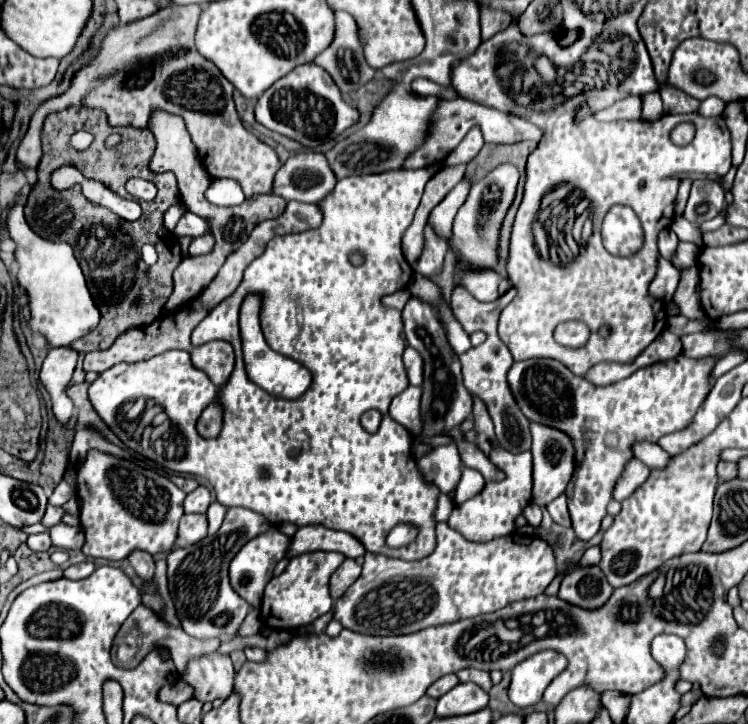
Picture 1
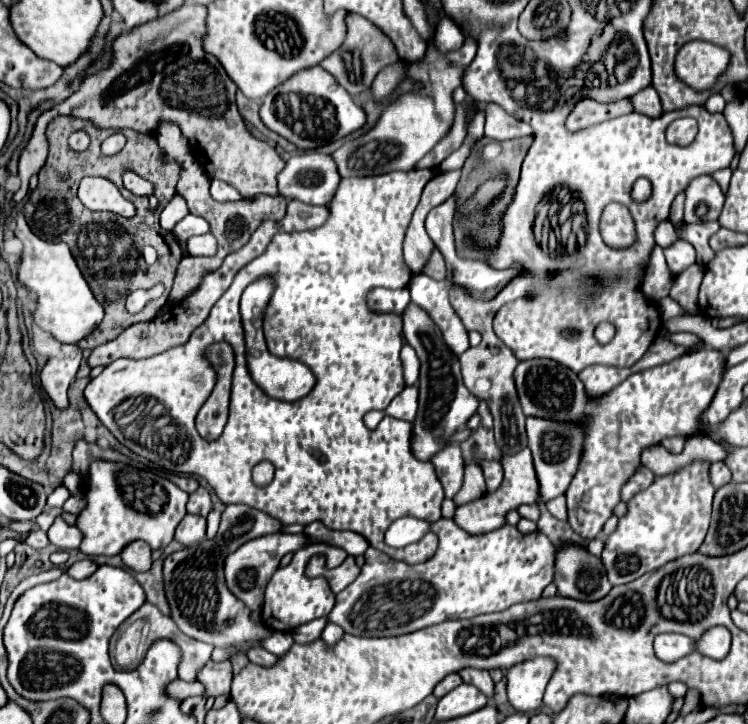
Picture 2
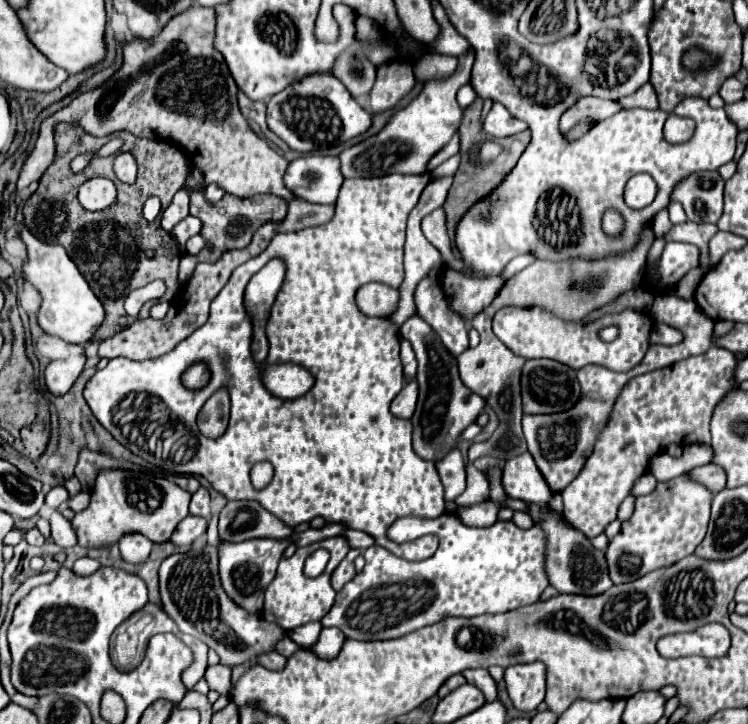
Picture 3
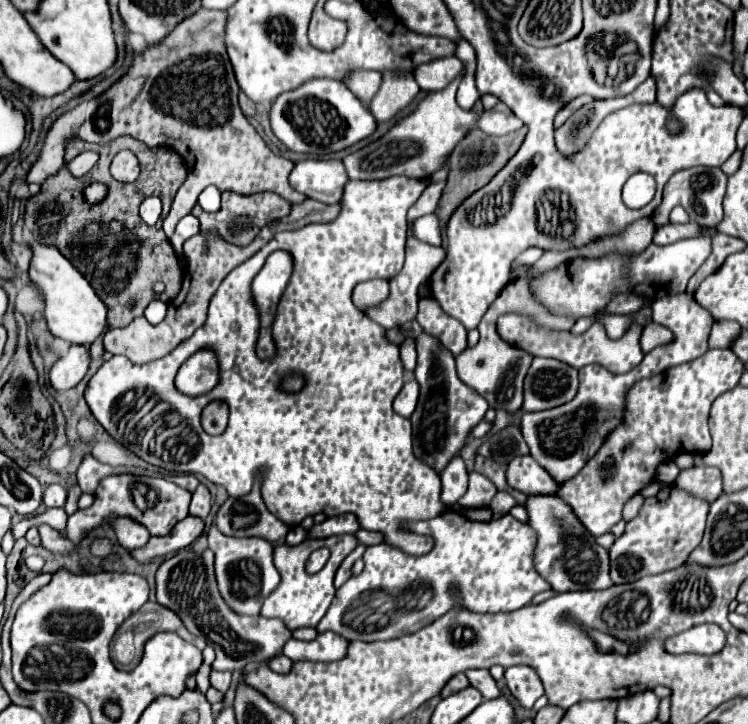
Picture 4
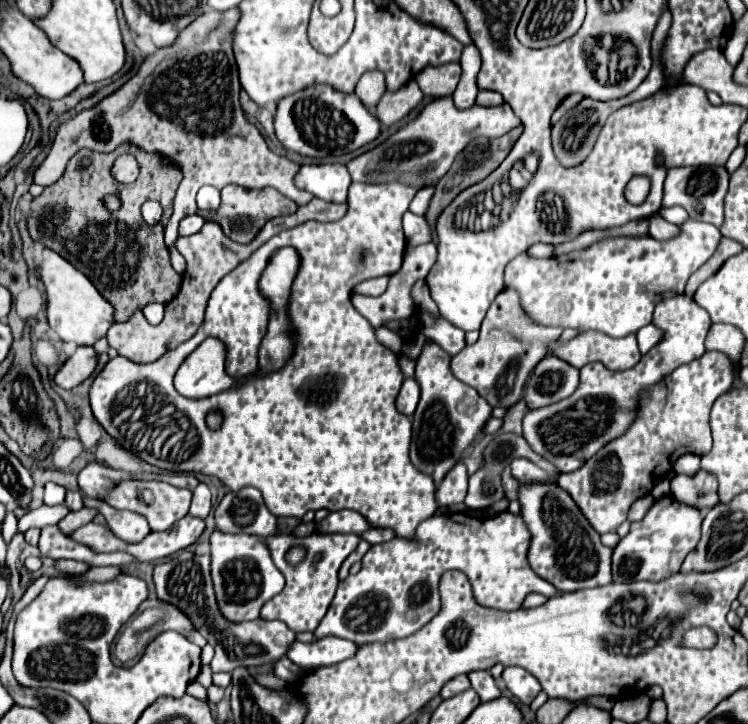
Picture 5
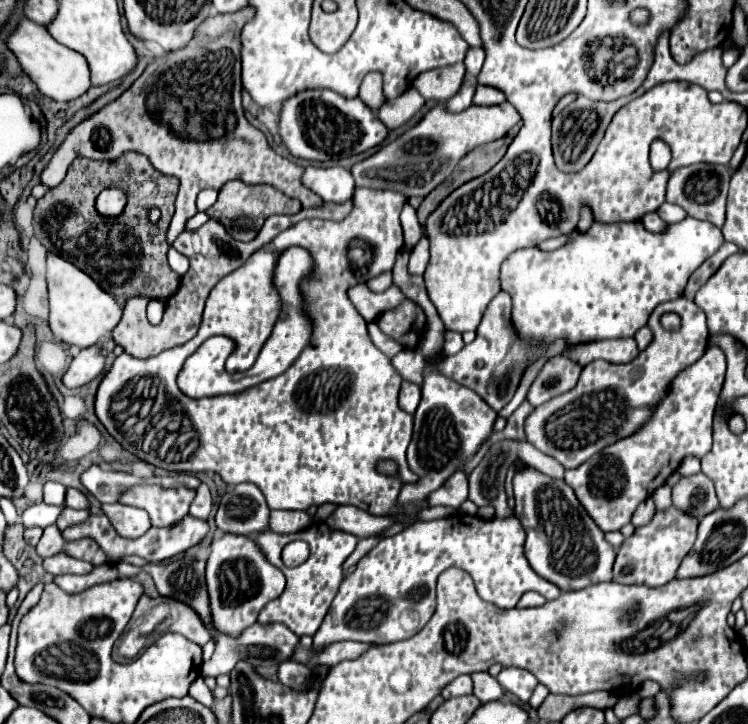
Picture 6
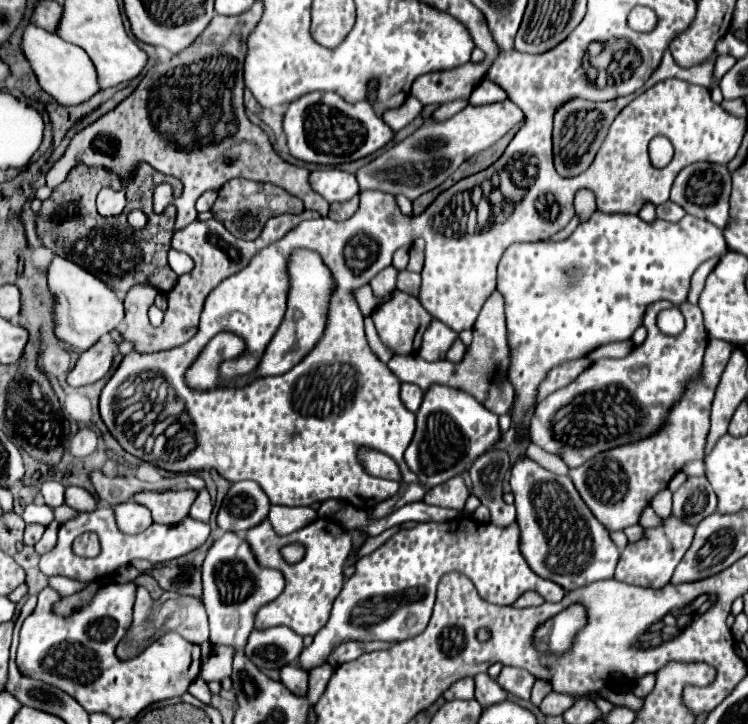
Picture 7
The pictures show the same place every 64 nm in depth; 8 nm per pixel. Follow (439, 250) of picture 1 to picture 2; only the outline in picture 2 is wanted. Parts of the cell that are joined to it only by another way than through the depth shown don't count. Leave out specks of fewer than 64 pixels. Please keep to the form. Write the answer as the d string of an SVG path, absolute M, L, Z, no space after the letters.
M434 250L432 258L428 260L426 268L424 268L424 274L434 278L434 280L444 280L446 278L446 266L444 266L444 258L438 250Z

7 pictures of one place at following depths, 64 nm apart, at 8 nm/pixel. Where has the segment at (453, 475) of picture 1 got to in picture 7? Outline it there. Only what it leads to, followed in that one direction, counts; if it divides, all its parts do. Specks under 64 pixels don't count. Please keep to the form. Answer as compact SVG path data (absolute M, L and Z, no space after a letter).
M460 476L446 480L446 484L438 484L436 488L430 488L424 496L426 504L434 504L434 506L442 506L442 508L454 508L454 510L462 510L466 500L468 500L468 490L462 482Z

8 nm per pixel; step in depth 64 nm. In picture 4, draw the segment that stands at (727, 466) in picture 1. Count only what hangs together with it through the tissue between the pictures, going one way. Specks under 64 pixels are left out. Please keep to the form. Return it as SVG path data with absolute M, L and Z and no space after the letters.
M694 466L690 470L680 472L674 486L688 492L690 496L706 500L708 504L712 504L722 494L720 472L708 466Z

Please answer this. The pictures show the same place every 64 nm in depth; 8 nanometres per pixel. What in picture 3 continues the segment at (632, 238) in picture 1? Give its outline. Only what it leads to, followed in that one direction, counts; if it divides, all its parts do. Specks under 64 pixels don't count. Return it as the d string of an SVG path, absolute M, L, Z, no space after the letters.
M606 212L604 214L604 218L602 218L602 226L604 226L604 232L606 234L618 234L618 232L622 232L622 216L618 214L618 212Z

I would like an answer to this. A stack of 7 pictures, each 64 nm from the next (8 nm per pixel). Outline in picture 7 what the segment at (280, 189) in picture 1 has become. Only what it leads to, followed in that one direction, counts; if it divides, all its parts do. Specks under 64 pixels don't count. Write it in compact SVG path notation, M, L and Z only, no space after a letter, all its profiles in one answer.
M320 168L310 174L310 186L326 202L346 202L358 194L356 176L338 168Z

